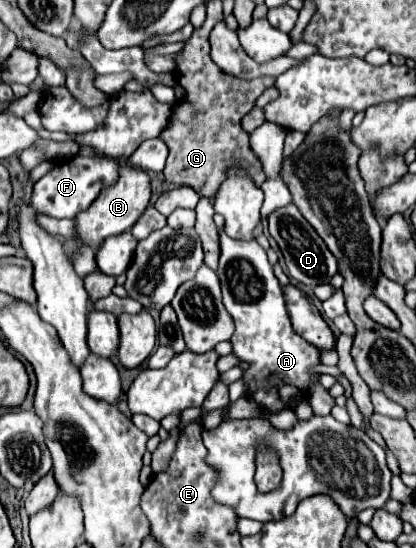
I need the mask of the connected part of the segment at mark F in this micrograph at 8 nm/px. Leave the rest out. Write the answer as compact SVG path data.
M74 156L70 160L64 160L34 184L32 204L34 208L38 208L40 214L46 214L46 216L76 218L78 212L86 210L96 200L96 196L104 186L110 186L116 182L118 166L120 164L116 160L108 160L108 158Z

